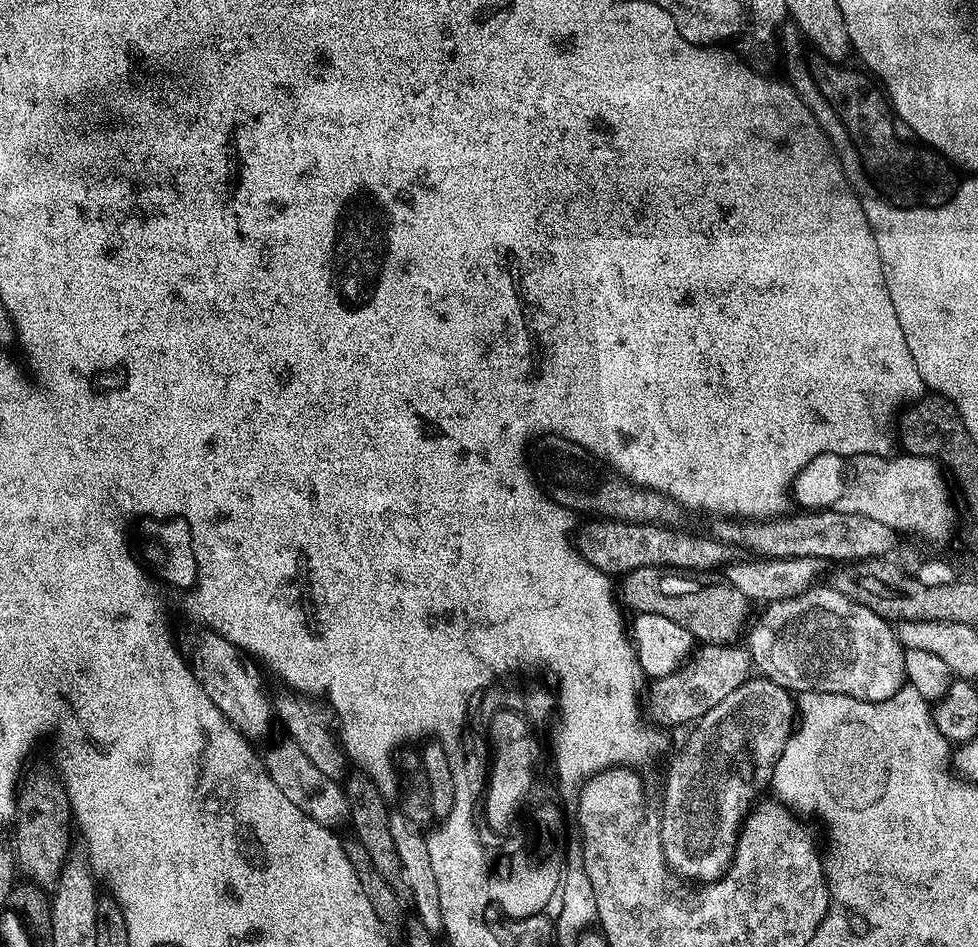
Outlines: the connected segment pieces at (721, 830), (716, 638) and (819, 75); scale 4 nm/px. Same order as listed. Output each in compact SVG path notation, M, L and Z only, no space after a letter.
M749 678L687 729L688 737L677 750L664 780L664 801L658 819L664 863L675 875L677 872L682 879L697 880L697 885L703 886L720 879L732 865L744 820L757 803L756 795L773 783L778 771L776 763L788 748L788 739L798 720L792 700L795 700L793 693L782 686L763 678Z
M642 567L627 573L623 580L620 598L625 607L630 606L635 613L660 614L672 622L678 622L691 632L693 639L705 645L733 645L745 631L744 624L752 608L751 601L726 580L699 583L695 577L660 567Z
M823 58L813 59L810 67L818 90L822 90L822 98L826 98L826 102L834 106L838 118L842 118L842 126L846 126L855 143L865 172L887 199L901 206L935 206L943 204L952 195L953 165L939 152L927 146L907 144L896 133L898 124L890 111L888 97L871 75Z

